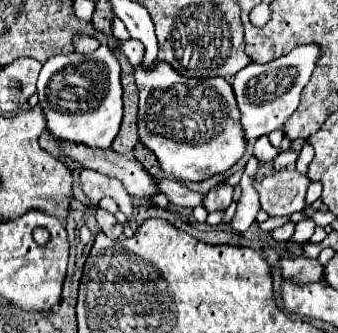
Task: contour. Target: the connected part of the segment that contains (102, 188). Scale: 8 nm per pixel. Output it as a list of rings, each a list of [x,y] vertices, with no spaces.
[[[83,169],[79,181],[81,181],[85,195],[93,203],[99,203],[103,197],[111,197],[111,199],[117,201],[121,213],[125,213],[125,215],[133,213],[133,197],[125,191],[125,187],[121,185],[119,179],[101,175],[101,173],[91,171],[91,169]]]

